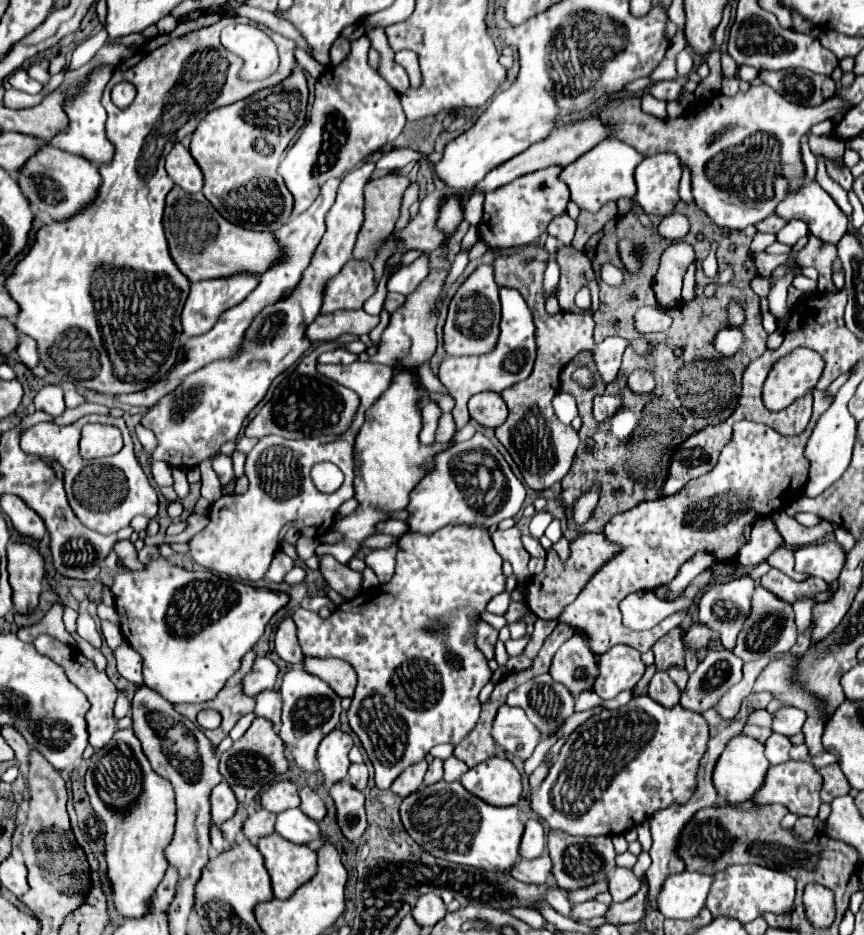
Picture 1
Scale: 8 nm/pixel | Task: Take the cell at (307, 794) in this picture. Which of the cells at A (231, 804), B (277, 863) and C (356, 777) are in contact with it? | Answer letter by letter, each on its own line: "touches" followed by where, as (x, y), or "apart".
A: apart
B: apart
C: apart

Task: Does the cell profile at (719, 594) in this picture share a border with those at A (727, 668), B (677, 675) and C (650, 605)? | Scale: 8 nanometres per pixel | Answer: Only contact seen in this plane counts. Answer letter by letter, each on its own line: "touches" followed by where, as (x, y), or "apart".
A: touches (726, 648)
B: apart
C: touches (702, 591)

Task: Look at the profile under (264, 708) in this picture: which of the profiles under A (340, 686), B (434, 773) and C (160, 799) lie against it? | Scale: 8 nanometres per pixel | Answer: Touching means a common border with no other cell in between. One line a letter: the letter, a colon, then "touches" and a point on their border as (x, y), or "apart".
A: apart
B: apart
C: apart

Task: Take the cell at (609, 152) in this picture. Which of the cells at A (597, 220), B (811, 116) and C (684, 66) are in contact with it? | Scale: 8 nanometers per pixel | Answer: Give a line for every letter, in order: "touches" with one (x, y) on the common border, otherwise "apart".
A: touches (599, 208)
B: touches (628, 143)
C: apart

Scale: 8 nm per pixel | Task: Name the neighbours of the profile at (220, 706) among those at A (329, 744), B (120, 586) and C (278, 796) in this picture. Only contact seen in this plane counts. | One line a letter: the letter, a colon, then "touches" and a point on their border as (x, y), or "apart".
A: apart
B: touches (230, 677)
C: apart

